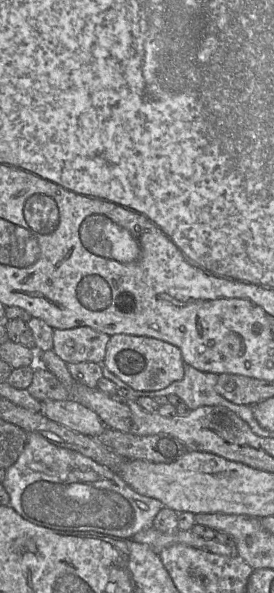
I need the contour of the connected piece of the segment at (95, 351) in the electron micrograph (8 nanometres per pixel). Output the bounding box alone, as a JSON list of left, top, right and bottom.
[52,326,110,365]

